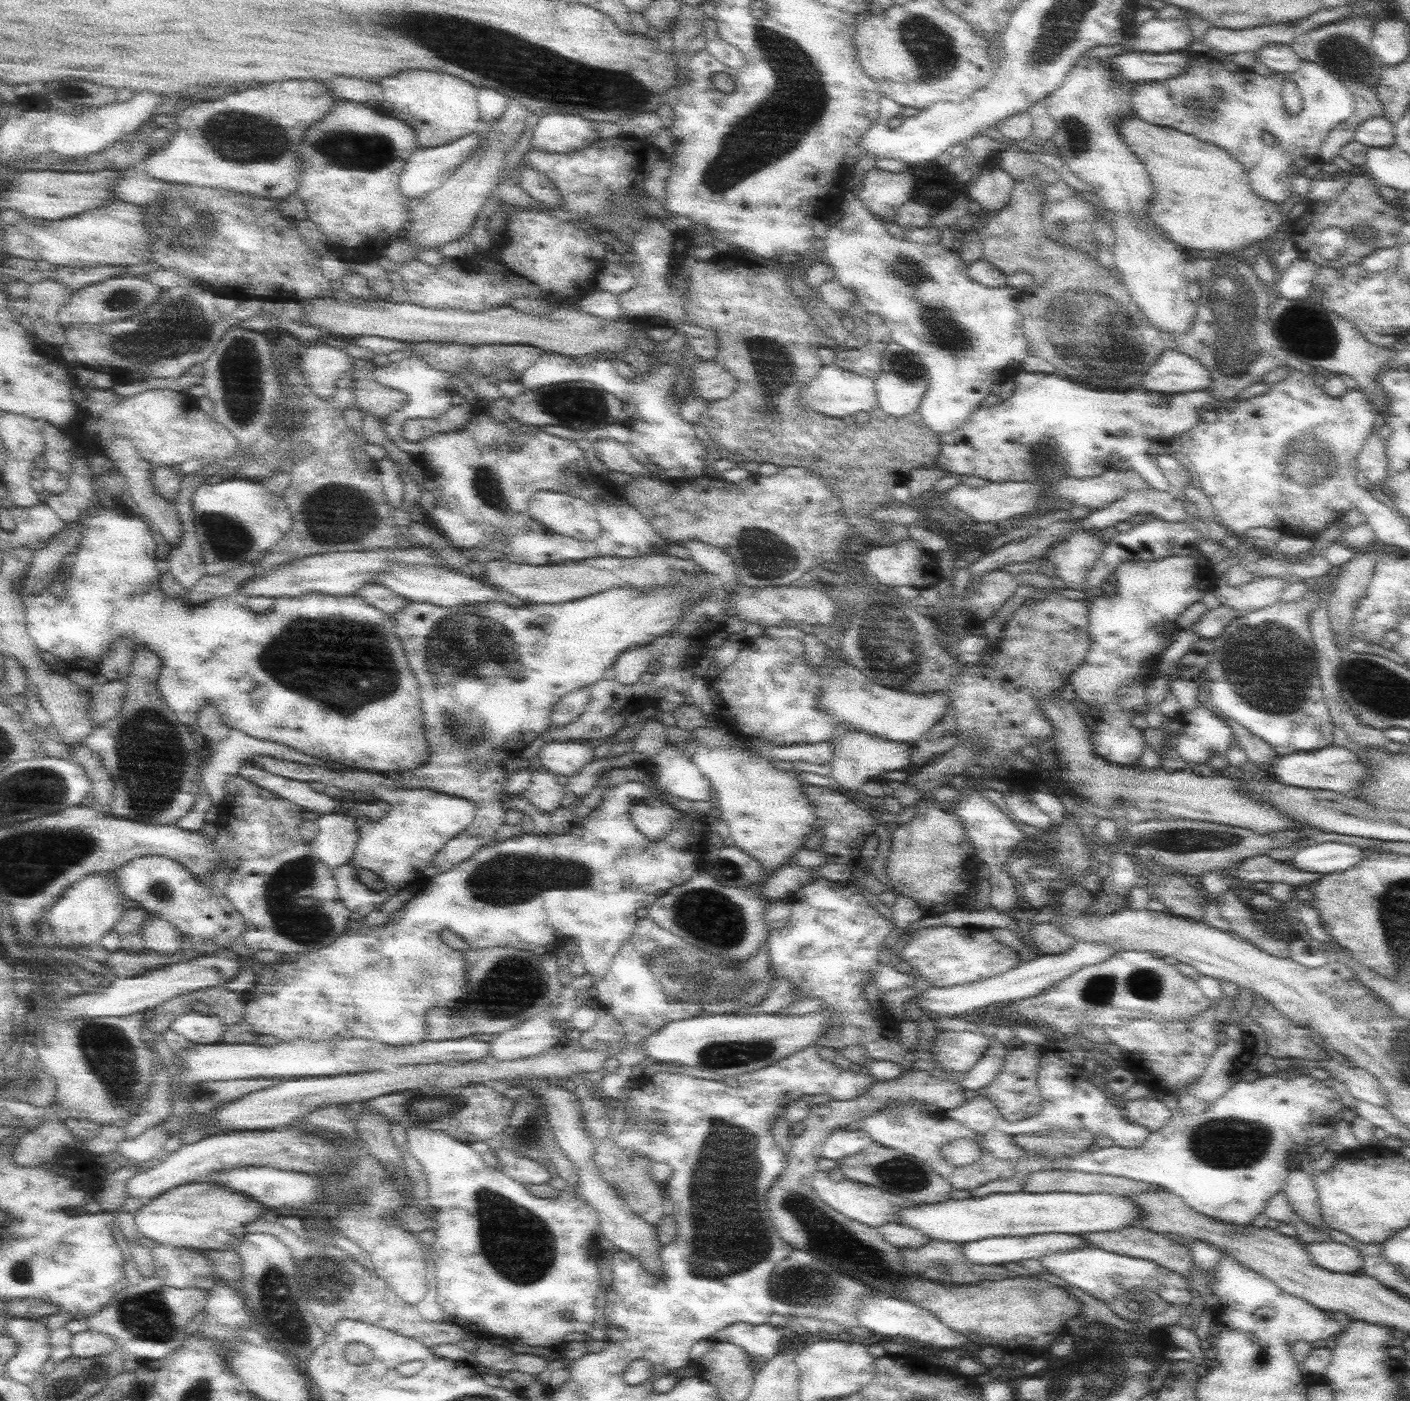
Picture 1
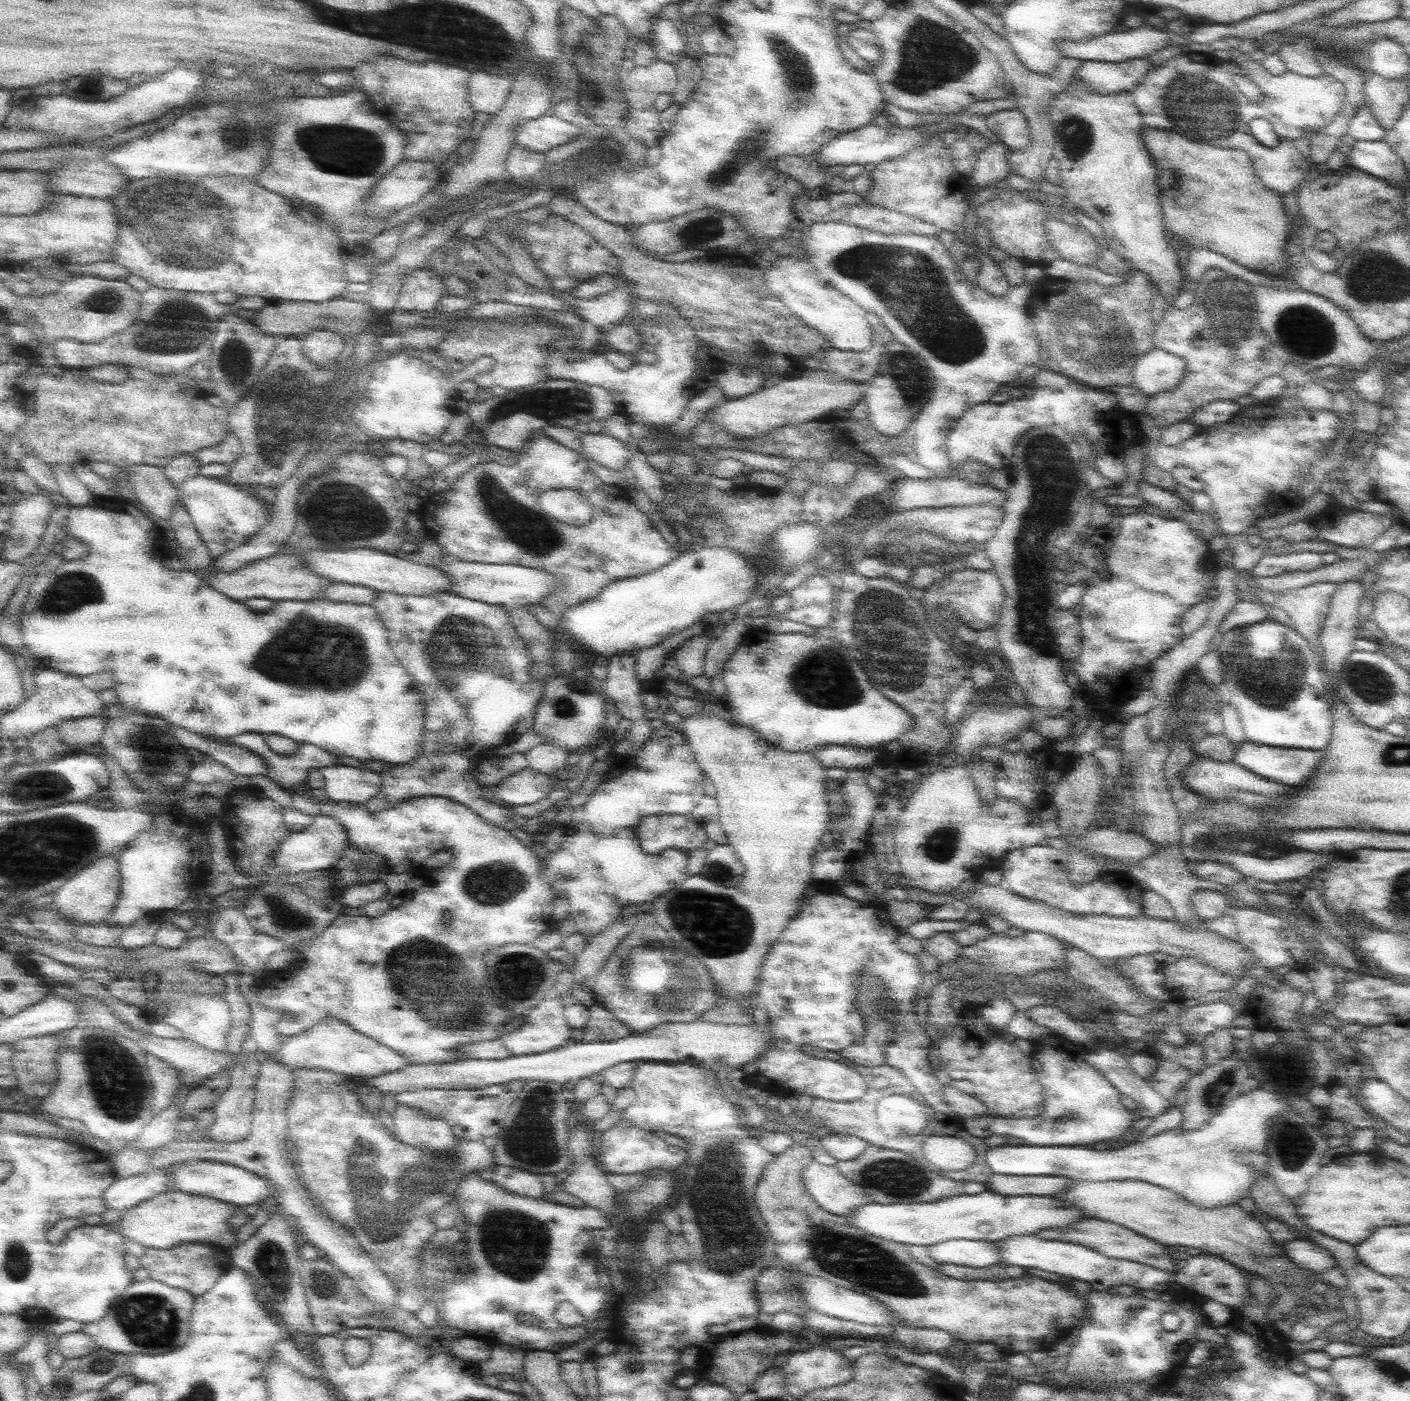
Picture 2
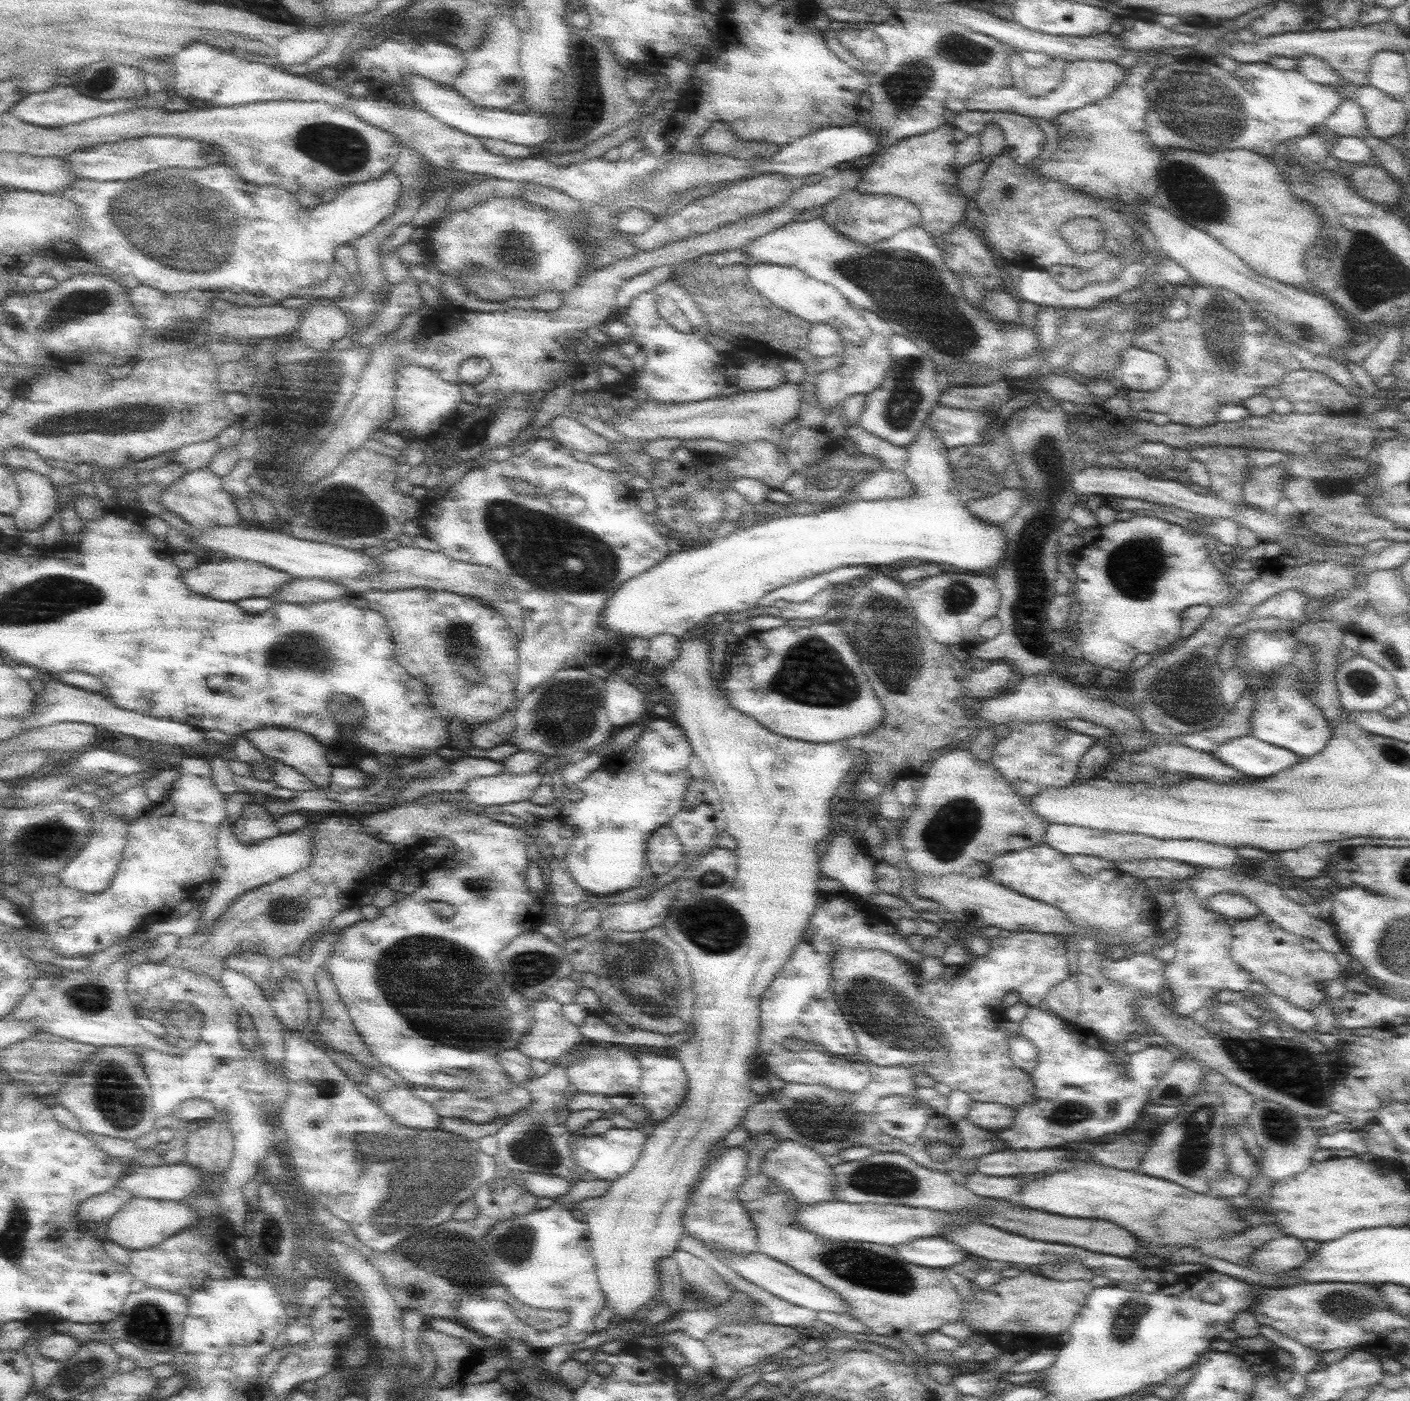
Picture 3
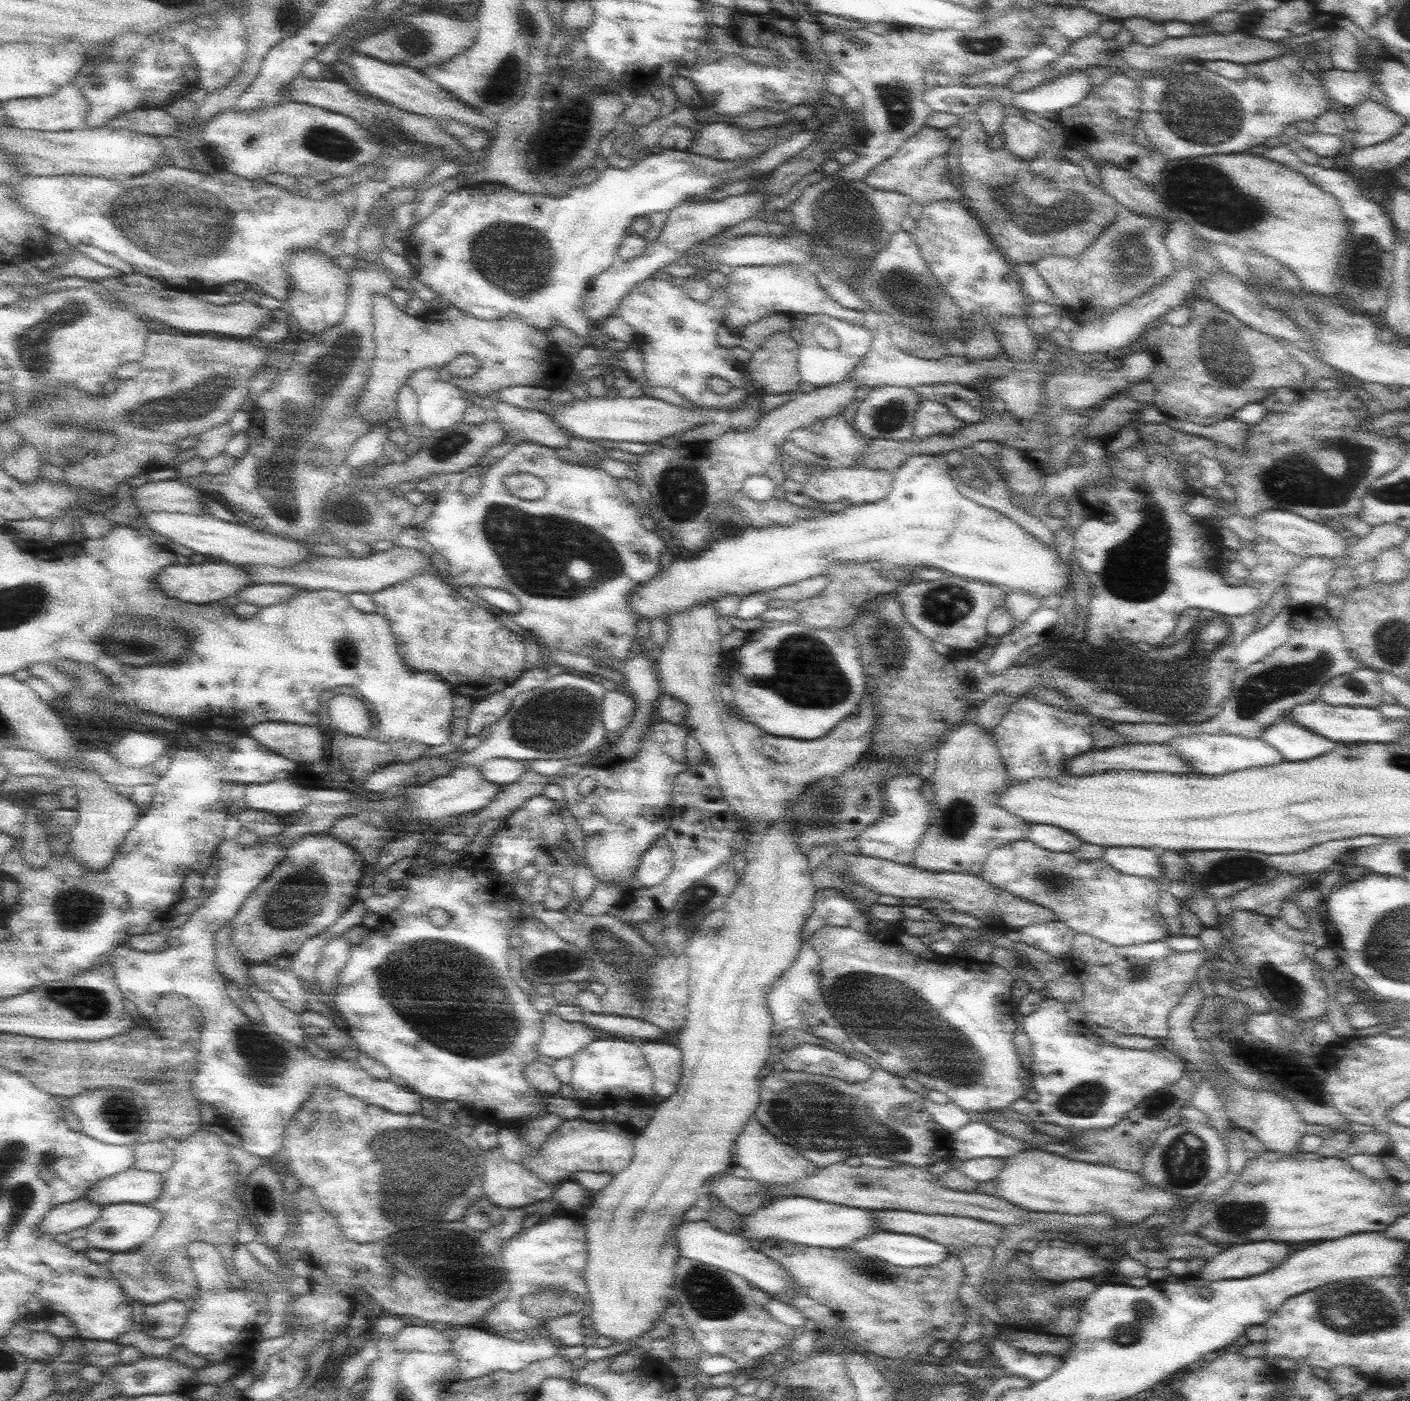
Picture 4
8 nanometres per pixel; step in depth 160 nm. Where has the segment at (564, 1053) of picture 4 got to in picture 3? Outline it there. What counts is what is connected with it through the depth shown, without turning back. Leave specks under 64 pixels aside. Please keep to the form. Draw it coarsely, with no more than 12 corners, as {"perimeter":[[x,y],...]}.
{"perimeter":[[548,995],[519,1040],[526,1057],[553,1063],[582,1046],[581,1026]]}

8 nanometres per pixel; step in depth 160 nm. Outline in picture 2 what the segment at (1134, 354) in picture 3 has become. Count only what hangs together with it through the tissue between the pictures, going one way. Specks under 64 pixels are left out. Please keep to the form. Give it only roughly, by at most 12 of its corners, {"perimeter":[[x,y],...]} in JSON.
{"perimeter":[[1155,348],[1135,364],[1134,385],[1148,396],[1180,386],[1182,357]]}

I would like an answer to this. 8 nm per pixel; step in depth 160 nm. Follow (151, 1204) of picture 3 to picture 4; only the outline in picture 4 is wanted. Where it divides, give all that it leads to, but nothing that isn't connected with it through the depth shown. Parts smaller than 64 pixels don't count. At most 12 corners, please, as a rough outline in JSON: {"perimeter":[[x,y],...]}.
{"perimeter":[[147,1203],[103,1206],[88,1226],[89,1246],[121,1253],[162,1225]]}

